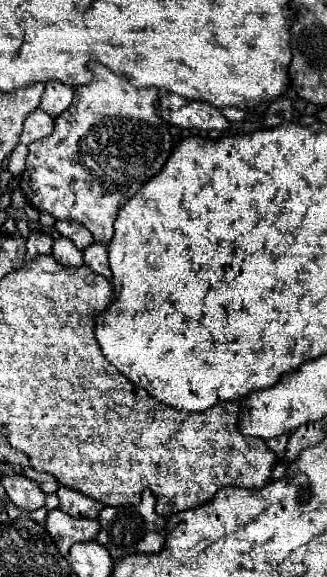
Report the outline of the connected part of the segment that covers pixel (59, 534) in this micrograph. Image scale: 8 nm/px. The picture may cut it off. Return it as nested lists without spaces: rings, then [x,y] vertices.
[[[51,510],[47,516],[47,524],[45,524],[47,532],[53,536],[53,540],[59,546],[59,552],[63,556],[69,554],[69,548],[75,542],[85,542],[85,540],[93,540],[97,536],[97,518],[95,520],[85,520],[85,518],[73,518],[65,512]]]

